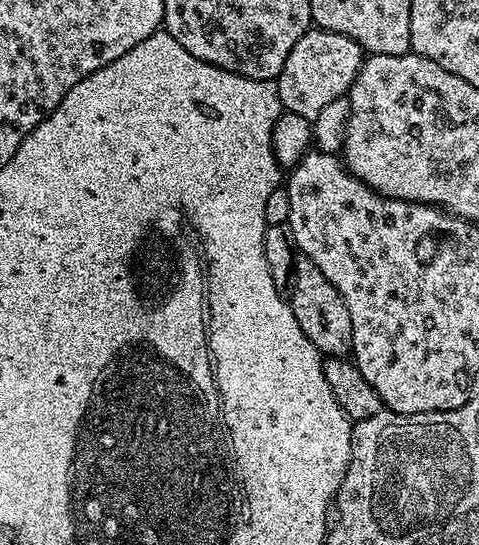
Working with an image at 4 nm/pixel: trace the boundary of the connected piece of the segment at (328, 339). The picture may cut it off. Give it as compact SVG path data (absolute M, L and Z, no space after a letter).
M299 254L294 260L294 282L288 293L288 303L300 330L308 334L308 342L316 346L323 357L349 357L352 352L352 318L348 315L348 306L340 298L340 290L324 278L322 271L308 257Z

